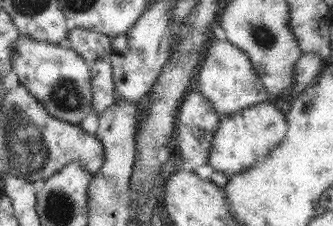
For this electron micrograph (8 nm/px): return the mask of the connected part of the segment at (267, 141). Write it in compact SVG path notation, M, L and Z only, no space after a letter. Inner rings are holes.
M269 101L221 116L211 142L208 164L213 167L214 171L231 177L251 167L259 160L264 160L270 151L279 145L286 129L285 114Z

